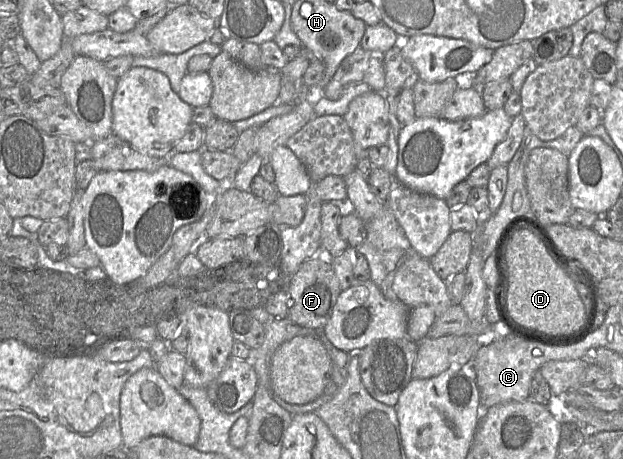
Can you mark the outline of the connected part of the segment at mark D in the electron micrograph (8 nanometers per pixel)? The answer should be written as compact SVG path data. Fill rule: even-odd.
M517 229L503 250L504 294L509 316L519 328L532 333L564 334L583 329L593 314L590 285L561 266L530 229Z

